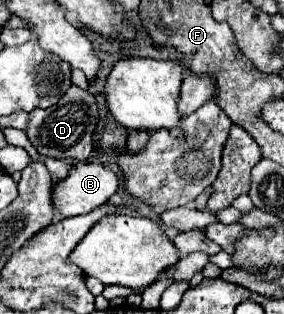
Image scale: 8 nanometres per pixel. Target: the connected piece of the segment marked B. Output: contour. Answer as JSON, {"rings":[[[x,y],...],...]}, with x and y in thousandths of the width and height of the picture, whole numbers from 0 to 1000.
{"rings":[[[271,519],[236,570],[187,589],[187,653],[215,691],[327,672],[419,608],[426,570],[356,519]]]}

